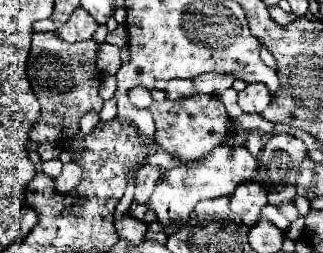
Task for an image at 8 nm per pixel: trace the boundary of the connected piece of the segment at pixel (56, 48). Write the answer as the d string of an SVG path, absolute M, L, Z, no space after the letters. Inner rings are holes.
M34 33L32 47L26 63L26 73L36 93L42 113L36 125L30 131L30 139L34 143L44 141L60 141L74 139L80 131L80 117L86 111L100 111L102 97L98 95L98 87L102 83L102 73L96 67L96 53L98 43L80 41L80 43L66 43L56 33Z

